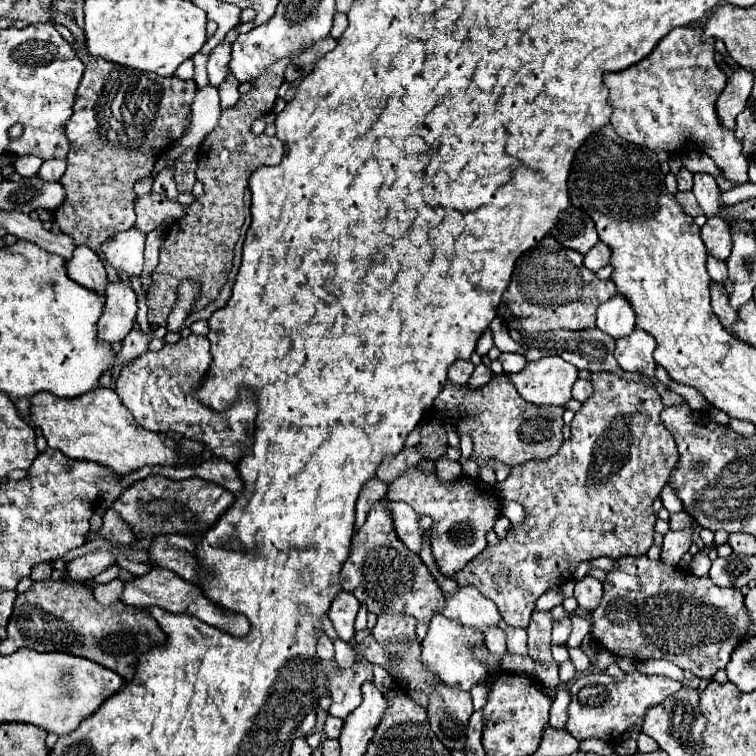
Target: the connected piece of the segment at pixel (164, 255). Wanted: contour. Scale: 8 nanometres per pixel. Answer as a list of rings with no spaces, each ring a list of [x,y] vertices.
[[[282,58],[280,62],[268,66],[268,70],[264,70],[264,74],[252,82],[252,88],[242,94],[234,106],[222,110],[216,130],[212,130],[212,134],[208,134],[200,144],[196,178],[204,182],[204,196],[186,208],[186,216],[180,222],[176,220],[166,230],[166,238],[160,246],[160,262],[152,274],[152,288],[148,292],[148,322],[152,326],[166,324],[166,318],[176,302],[176,286],[184,278],[204,284],[202,298],[196,302],[194,310],[210,304],[226,284],[224,270],[232,264],[232,250],[244,224],[242,196],[248,180],[258,166],[280,164],[284,156],[284,144],[278,138],[268,138],[266,134],[254,136],[250,126],[254,120],[272,112],[288,64],[290,58]]]

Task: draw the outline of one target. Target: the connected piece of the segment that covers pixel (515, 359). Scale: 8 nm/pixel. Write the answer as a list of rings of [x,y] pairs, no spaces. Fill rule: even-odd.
[[[500,354],[500,364],[504,366],[504,372],[506,374],[514,374],[514,372],[520,372],[524,370],[526,366],[526,358],[522,354]]]

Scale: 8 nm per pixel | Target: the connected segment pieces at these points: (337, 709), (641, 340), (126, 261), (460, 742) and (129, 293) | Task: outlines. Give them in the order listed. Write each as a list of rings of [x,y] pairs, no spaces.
[[[354,664],[346,670],[336,670],[328,676],[328,696],[332,698],[330,714],[336,718],[348,718],[362,702],[362,684],[374,680],[372,664]]]
[[[634,328],[634,332],[628,334],[628,338],[616,340],[614,356],[622,370],[626,372],[644,370],[648,376],[652,376],[656,368],[656,362],[652,356],[654,348],[656,348],[656,340],[648,332]]]
[[[130,228],[106,240],[102,244],[102,254],[114,270],[122,270],[128,276],[138,276],[144,268],[144,242],[146,234],[138,228]]]
[[[436,684],[434,690],[436,692],[428,694],[428,722],[448,750],[464,750],[466,726],[472,716],[472,698],[464,690],[440,684]]]
[[[126,278],[108,282],[104,294],[106,306],[104,314],[98,320],[98,338],[114,344],[118,340],[124,340],[132,330],[138,312],[138,298]]]

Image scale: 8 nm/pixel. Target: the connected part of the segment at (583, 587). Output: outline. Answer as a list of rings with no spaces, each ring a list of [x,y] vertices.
[[[586,576],[586,578],[582,578],[582,580],[576,582],[576,586],[574,586],[574,598],[578,600],[578,606],[584,612],[592,612],[600,604],[602,584],[596,578]]]

